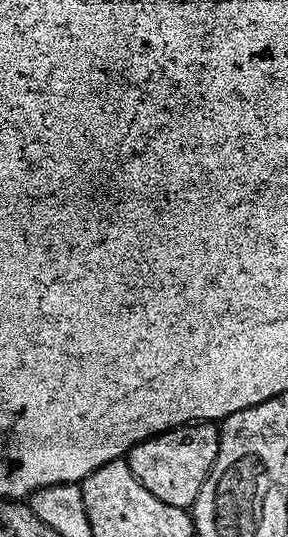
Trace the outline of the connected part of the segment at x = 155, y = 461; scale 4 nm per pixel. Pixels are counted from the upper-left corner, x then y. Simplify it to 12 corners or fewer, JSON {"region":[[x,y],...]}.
{"region":[[214,421],[188,422],[125,456],[157,500],[187,510],[219,451]]}

